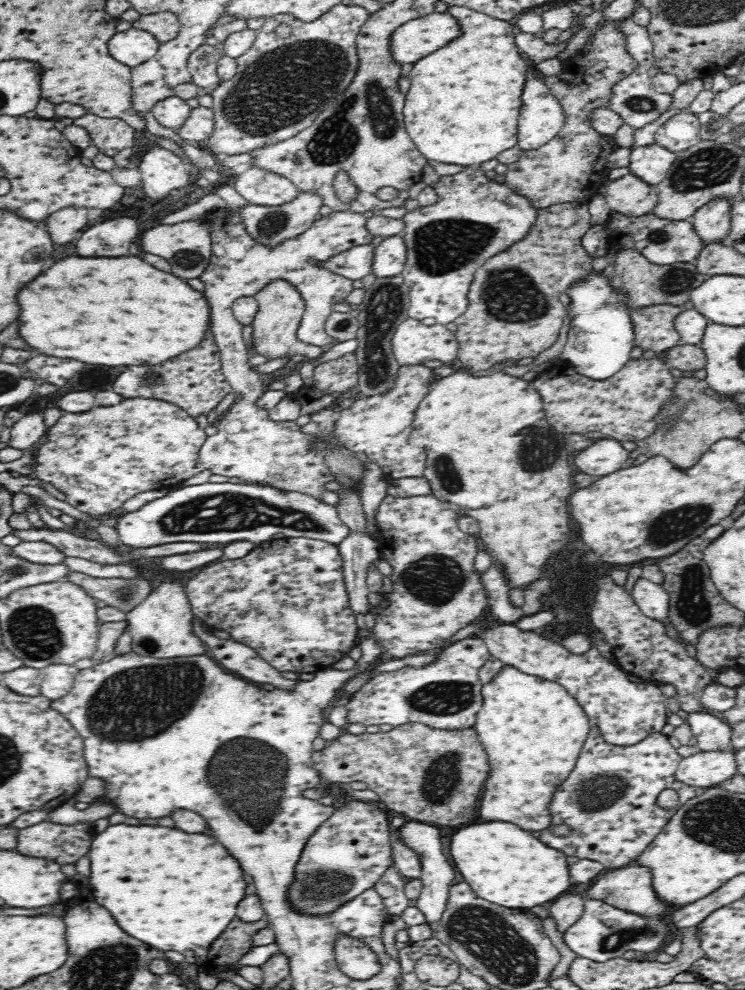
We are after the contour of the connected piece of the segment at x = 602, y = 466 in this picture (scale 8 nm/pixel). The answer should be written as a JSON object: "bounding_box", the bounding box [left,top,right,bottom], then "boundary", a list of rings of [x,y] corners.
{"bounding_box":[571,438,630,476],"boundary":[[[612,438],[595,440],[588,448],[576,452],[578,456],[571,460],[582,470],[592,476],[606,476],[620,468],[626,468],[630,453],[621,442]]]}

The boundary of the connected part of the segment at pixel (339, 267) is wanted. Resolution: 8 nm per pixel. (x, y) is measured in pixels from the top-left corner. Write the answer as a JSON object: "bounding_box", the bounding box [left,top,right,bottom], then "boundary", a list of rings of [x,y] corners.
{"bounding_box":[316,243,374,281],"boundary":[[[372,243],[355,246],[353,249],[334,255],[328,260],[316,263],[322,268],[327,268],[330,272],[349,278],[351,281],[358,280],[371,274],[374,248]]]}

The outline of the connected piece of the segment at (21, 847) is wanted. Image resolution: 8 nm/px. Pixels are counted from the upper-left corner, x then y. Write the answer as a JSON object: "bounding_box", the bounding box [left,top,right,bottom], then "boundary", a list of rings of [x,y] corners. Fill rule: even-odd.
{"bounding_box":[16,820,94,867],"boundary":[[[48,820],[18,829],[18,846],[16,849],[26,856],[53,860],[59,863],[61,867],[64,864],[76,864],[80,858],[88,856],[92,840],[94,840],[94,830],[92,830],[90,822],[62,824]]]}

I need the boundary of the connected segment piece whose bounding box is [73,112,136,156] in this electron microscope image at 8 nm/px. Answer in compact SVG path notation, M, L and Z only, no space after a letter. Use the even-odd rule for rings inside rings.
M87 112L84 116L75 118L73 122L86 128L99 152L108 156L114 156L123 148L133 146L136 130L122 119L104 118Z

